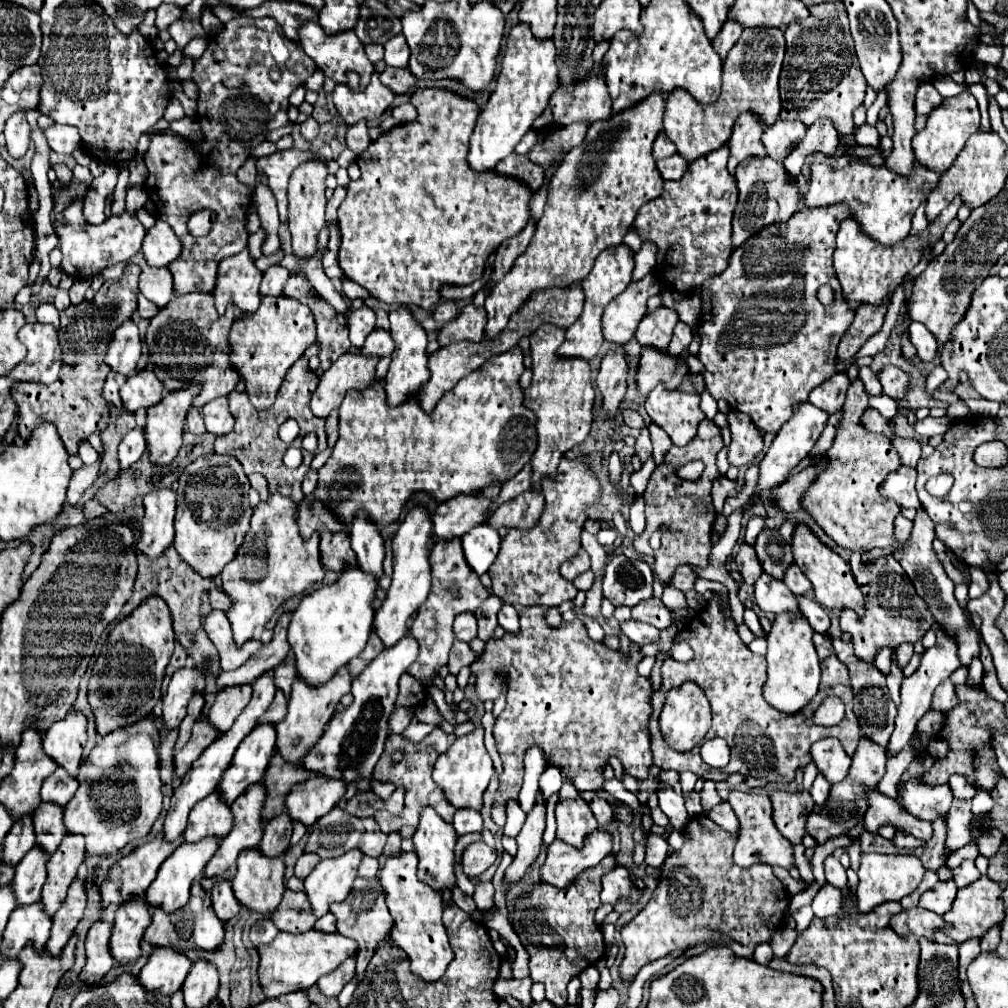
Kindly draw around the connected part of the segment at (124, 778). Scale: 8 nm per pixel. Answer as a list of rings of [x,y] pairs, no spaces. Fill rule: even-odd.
[[[155,715],[119,727],[101,737],[81,767],[77,779],[79,789],[65,805],[65,827],[69,833],[83,833],[89,855],[115,853],[133,839],[151,831],[153,821],[161,813],[161,779],[157,757]]]

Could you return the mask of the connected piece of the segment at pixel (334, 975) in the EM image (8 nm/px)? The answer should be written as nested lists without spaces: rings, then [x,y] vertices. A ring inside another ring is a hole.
[[[347,957],[335,971],[323,975],[319,981],[317,981],[317,987],[321,989],[323,995],[327,997],[337,997],[343,989],[343,985],[353,977],[355,973],[355,959],[353,957]]]

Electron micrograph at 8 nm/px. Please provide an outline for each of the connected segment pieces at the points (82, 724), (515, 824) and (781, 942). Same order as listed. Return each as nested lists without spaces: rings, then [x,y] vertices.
[[[69,711],[65,719],[55,721],[43,733],[43,751],[53,757],[67,773],[77,775],[81,753],[87,741],[87,717],[81,711]]]
[[[515,799],[507,801],[505,811],[507,811],[507,823],[505,823],[505,827],[503,827],[503,833],[515,837],[515,835],[521,831],[523,823],[525,823],[525,813],[523,813],[523,809],[519,807],[519,803],[517,803]]]
[[[773,931],[771,949],[775,957],[785,957],[797,939],[797,931]]]

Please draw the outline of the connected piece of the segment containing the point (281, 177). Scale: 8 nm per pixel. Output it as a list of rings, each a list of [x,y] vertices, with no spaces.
[[[287,149],[287,151],[275,151],[273,155],[257,159],[257,171],[269,177],[269,187],[275,193],[281,221],[287,221],[287,183],[297,165],[301,165],[307,159],[323,159],[317,153],[299,151],[299,149]]]

